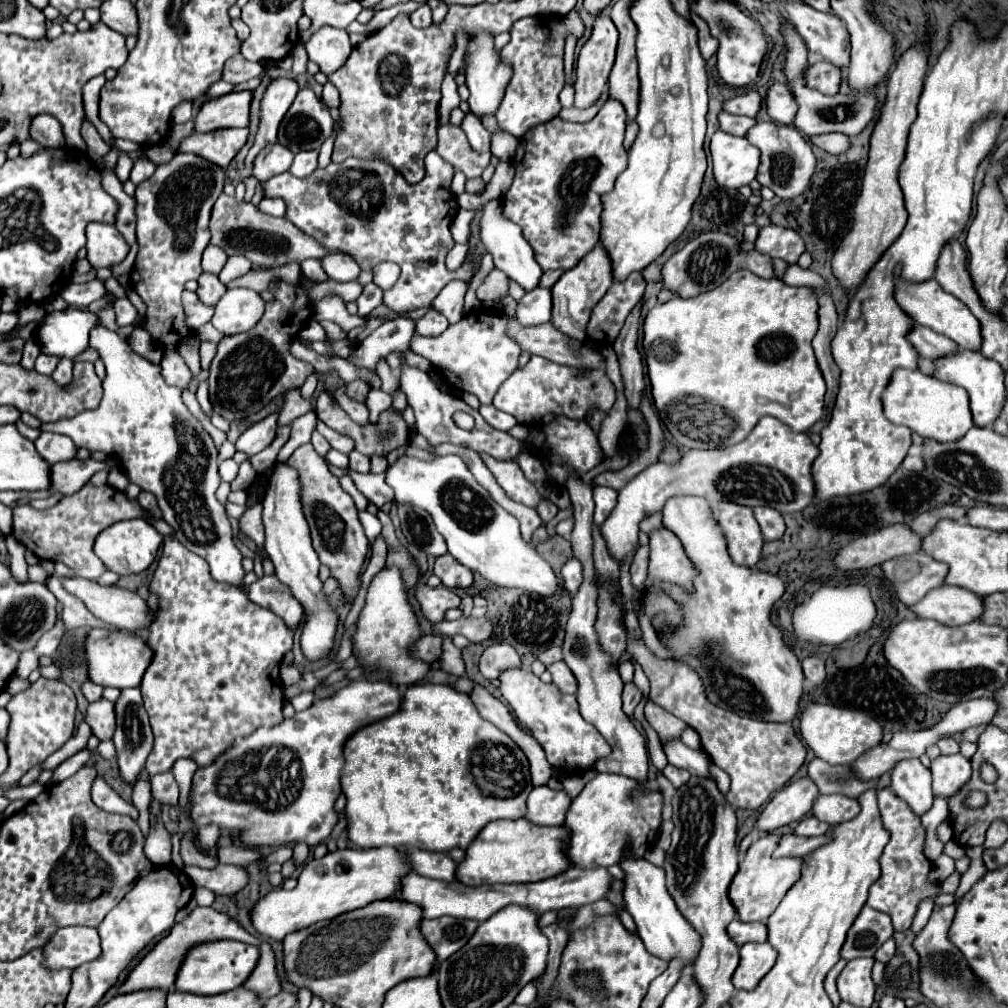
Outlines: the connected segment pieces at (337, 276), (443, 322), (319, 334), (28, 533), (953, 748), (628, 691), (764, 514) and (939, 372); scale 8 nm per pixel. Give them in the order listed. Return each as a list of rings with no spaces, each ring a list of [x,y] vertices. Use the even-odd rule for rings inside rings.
[[[327,255],[321,259],[321,265],[325,269],[325,273],[329,275],[329,279],[333,281],[353,281],[357,279],[361,267],[357,265],[357,261],[353,261],[353,257],[349,255]]]
[[[431,309],[421,319],[417,319],[417,333],[427,335],[427,337],[435,337],[435,335],[443,333],[447,329],[447,325],[449,325],[447,319],[439,311]]]
[[[311,319],[309,323],[305,323],[305,329],[301,329],[299,331],[299,337],[303,337],[303,339],[309,339],[309,341],[325,341],[325,331],[323,331],[323,327],[315,321],[315,319]]]
[[[89,481],[83,485],[83,489],[63,497],[51,509],[35,511],[29,505],[13,505],[13,537],[23,547],[31,549],[39,559],[59,561],[83,577],[99,577],[105,573],[105,565],[93,553],[95,537],[115,521],[135,517],[143,517],[143,507],[137,503],[137,499],[129,501],[123,491],[111,485],[97,487]]]
[[[943,737],[941,741],[937,741],[937,747],[941,749],[941,755],[955,755],[959,753],[959,743],[951,737]]]
[[[625,683],[625,687],[623,687],[623,713],[629,719],[633,719],[633,711],[641,703],[641,699],[643,699],[643,695],[637,689],[637,685],[635,683]]]
[[[757,507],[755,509],[755,519],[761,527],[761,533],[763,533],[763,539],[765,541],[775,541],[783,535],[785,531],[785,523],[783,523],[783,517],[781,513],[777,513],[775,509],[769,509],[769,507]]]
[[[961,351],[951,357],[943,357],[935,361],[935,377],[945,383],[961,385],[971,399],[971,413],[973,413],[973,425],[975,427],[991,427],[995,419],[999,417],[1003,403],[1005,403],[1005,385],[1003,385],[1003,369],[997,365],[997,361],[991,361],[975,351]]]

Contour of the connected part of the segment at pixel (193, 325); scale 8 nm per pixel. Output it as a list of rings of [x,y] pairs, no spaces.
[[[183,291],[183,309],[187,315],[189,329],[199,329],[213,317],[213,307],[201,303],[197,293],[191,293],[191,291]]]

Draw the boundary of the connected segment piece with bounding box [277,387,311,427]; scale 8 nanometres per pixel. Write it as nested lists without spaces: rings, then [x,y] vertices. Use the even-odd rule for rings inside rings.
[[[293,387],[283,395],[283,407],[281,407],[277,424],[279,427],[289,425],[297,417],[305,415],[307,411],[311,411],[311,399],[305,399],[299,387]]]

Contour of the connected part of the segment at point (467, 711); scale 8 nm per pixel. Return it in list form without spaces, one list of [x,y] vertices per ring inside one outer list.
[[[411,685],[403,693],[403,703],[397,713],[391,717],[385,717],[381,721],[375,721],[357,733],[353,733],[347,743],[345,743],[345,767],[341,775],[341,789],[347,795],[347,805],[345,805],[345,815],[349,819],[349,839],[359,845],[359,847],[385,847],[385,845],[407,845],[407,847],[417,847],[417,841],[423,849],[427,851],[441,851],[447,853],[455,847],[465,849],[471,841],[473,835],[477,835],[489,821],[495,819],[519,819],[527,813],[527,795],[533,789],[531,785],[531,775],[529,775],[529,763],[525,753],[519,749],[519,745],[509,739],[503,731],[499,731],[493,723],[485,721],[479,717],[477,709],[473,707],[471,699],[467,693],[457,693],[449,685]]]

